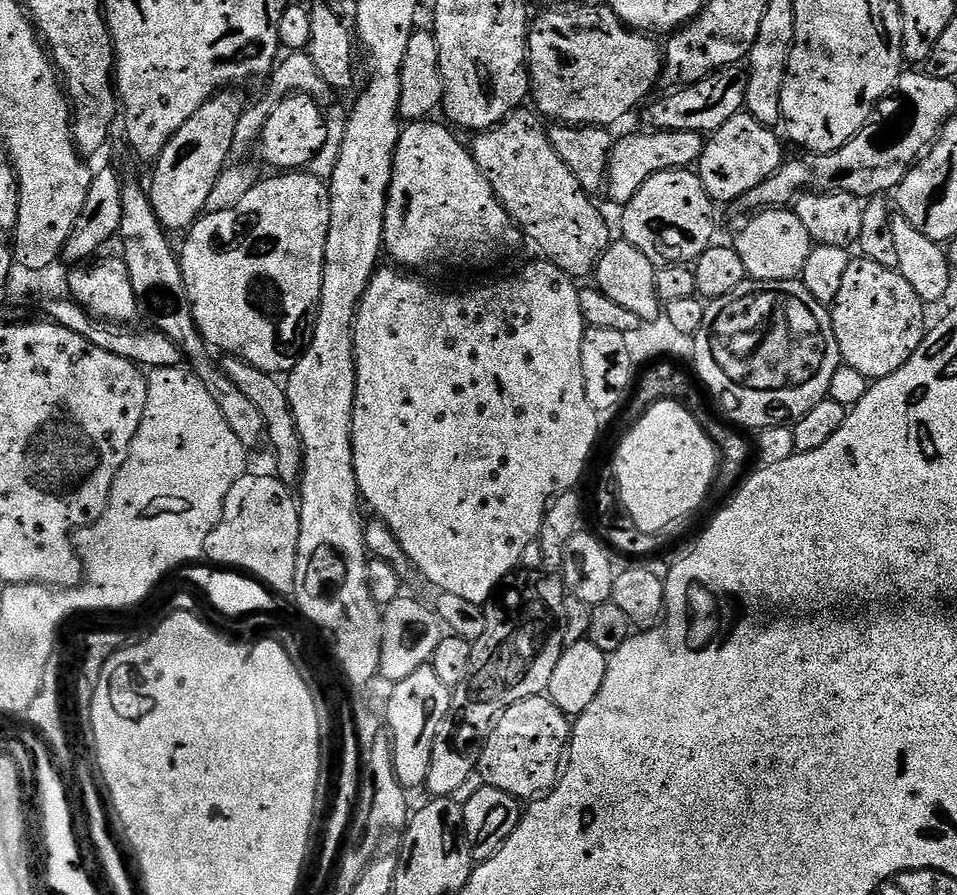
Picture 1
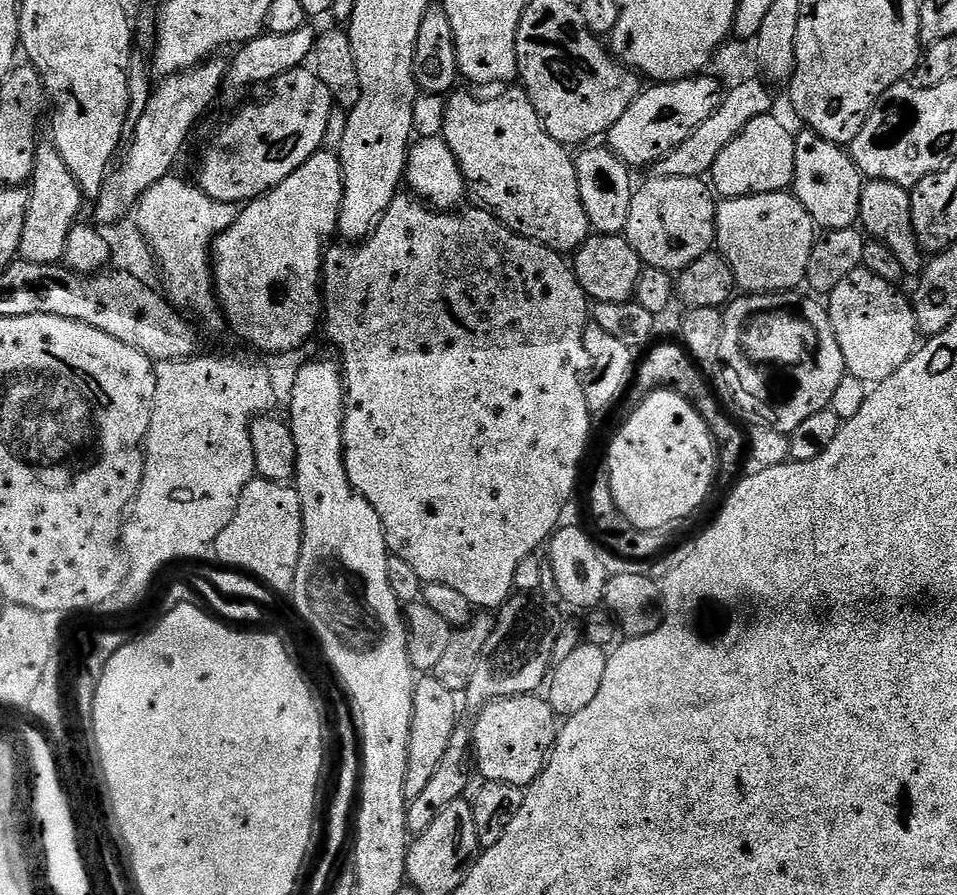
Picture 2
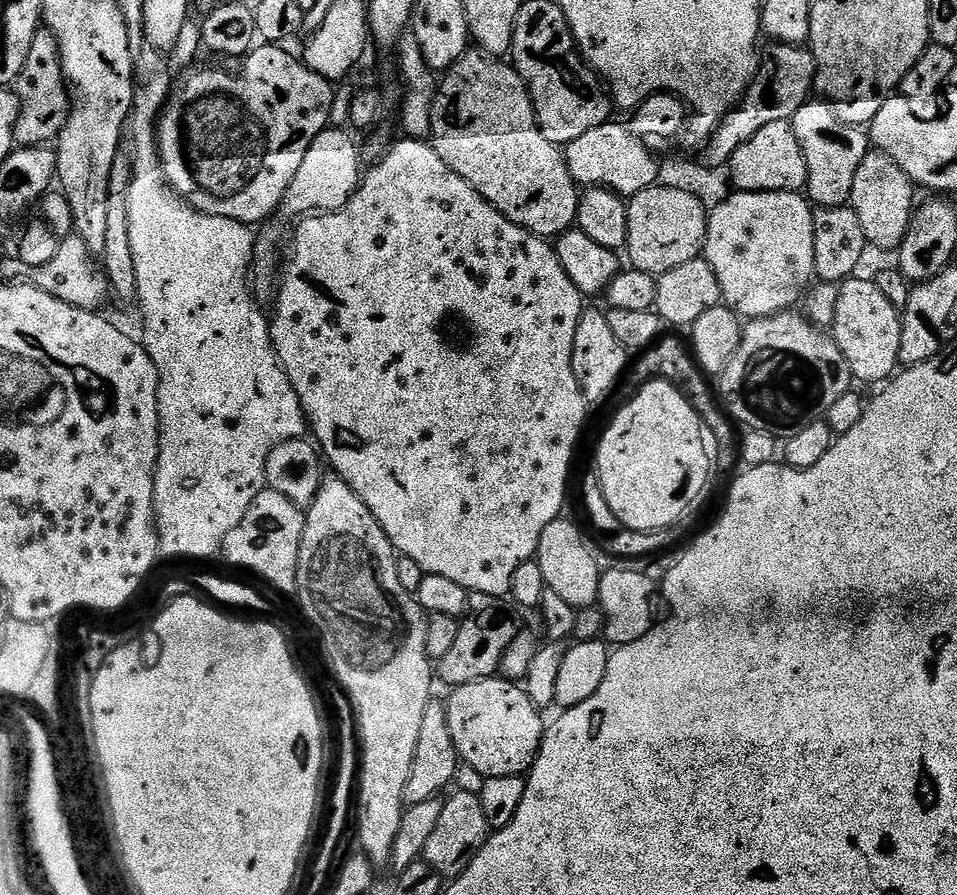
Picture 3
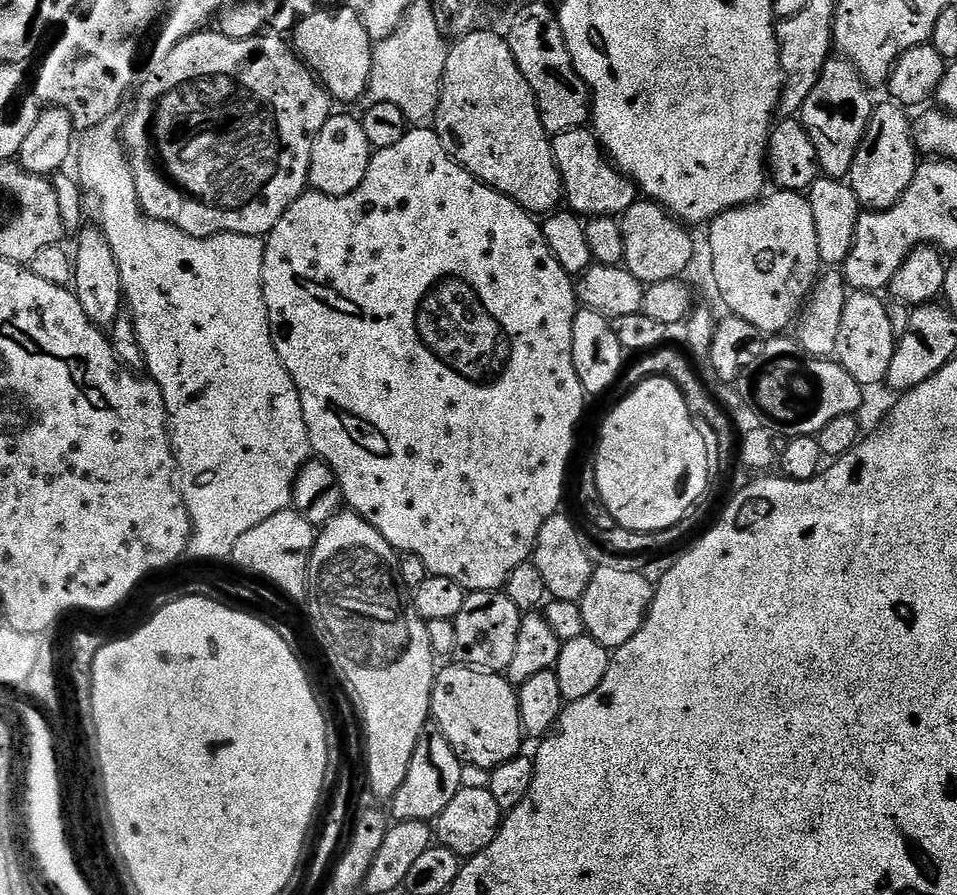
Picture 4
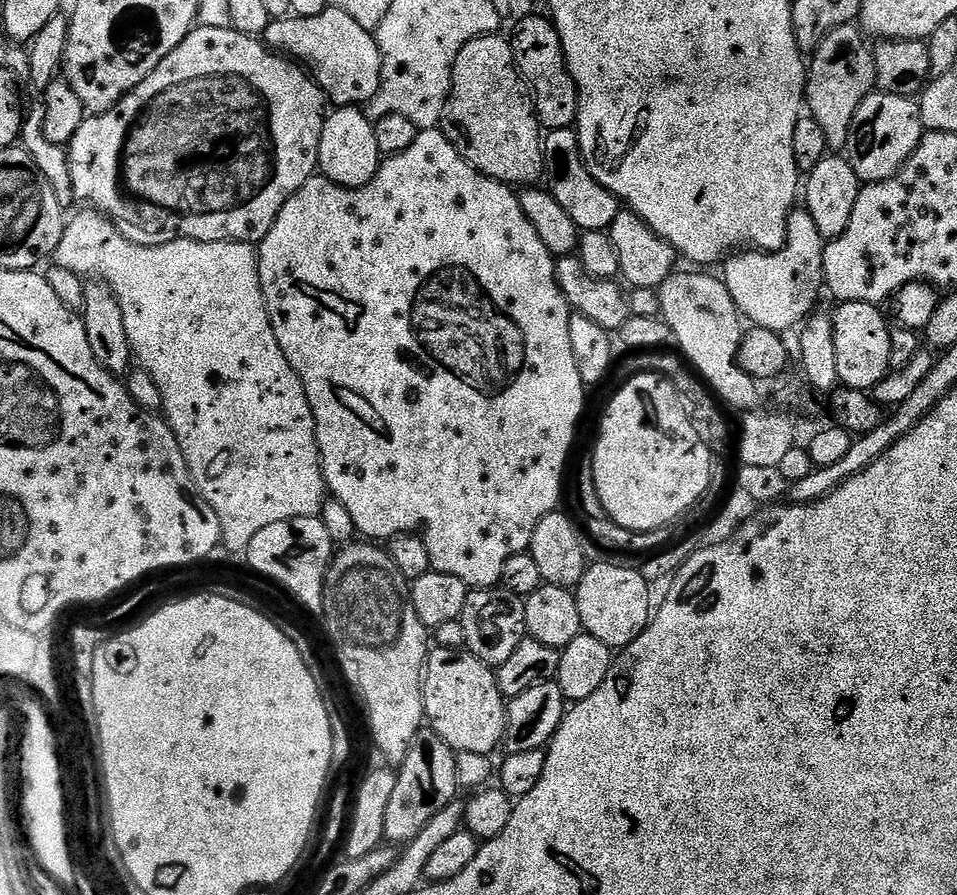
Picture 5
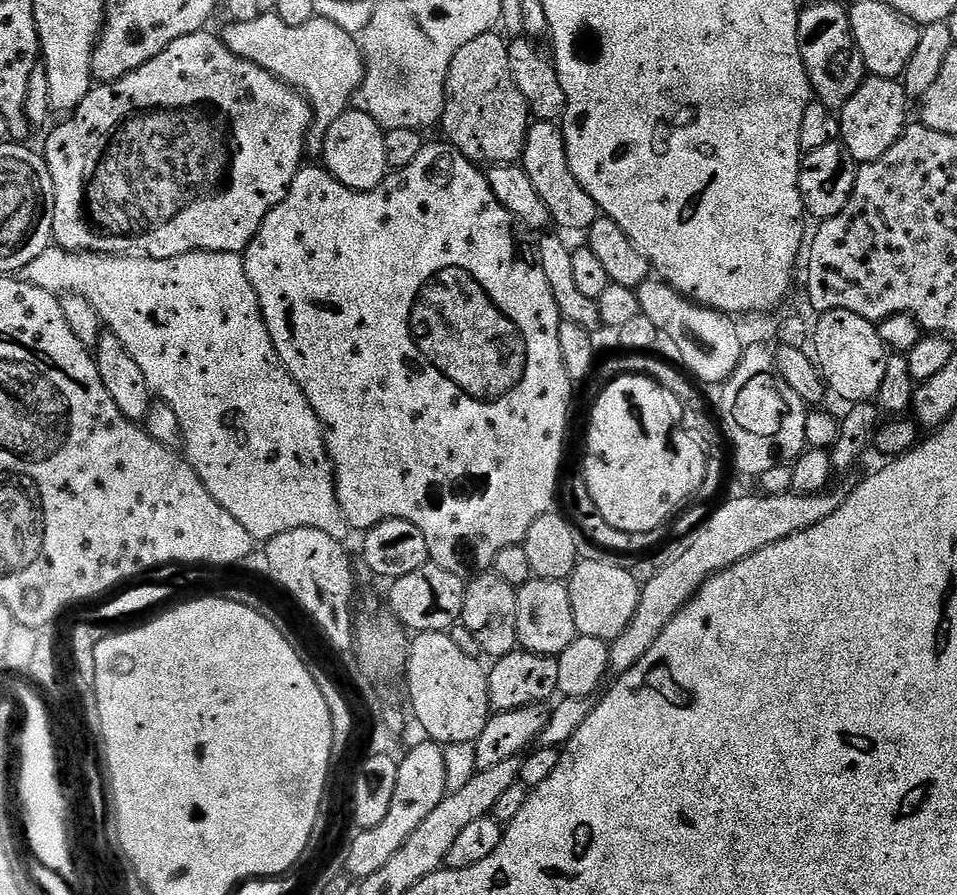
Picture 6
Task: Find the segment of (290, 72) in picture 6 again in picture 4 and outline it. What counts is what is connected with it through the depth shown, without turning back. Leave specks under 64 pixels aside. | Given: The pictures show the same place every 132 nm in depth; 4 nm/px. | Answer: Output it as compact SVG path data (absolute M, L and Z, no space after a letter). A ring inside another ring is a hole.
M349 6L327 8L303 17L297 23L290 36L294 51L332 95L333 101L340 103L341 100L344 104L363 101L370 82L374 43L354 9Z

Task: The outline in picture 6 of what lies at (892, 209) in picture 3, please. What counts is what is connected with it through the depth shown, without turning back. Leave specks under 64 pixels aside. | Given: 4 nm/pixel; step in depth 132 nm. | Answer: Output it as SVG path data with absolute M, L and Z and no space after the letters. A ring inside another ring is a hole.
M872 76L865 79L850 102L839 109L840 140L848 147L857 165L869 164L882 158L882 154L886 154L886 150L890 150L890 146L898 142L898 138L910 124L908 103L910 97L899 79L887 80L881 76Z

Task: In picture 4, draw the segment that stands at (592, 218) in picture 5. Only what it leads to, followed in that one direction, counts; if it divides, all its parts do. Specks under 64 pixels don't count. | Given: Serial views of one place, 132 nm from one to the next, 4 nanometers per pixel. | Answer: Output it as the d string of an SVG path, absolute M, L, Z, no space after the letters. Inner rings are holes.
M587 127L571 128L568 132L557 132L551 137L554 162L560 171L564 183L564 200L567 207L581 218L595 218L597 216L623 217L630 206L634 206L638 199L638 189L634 181L629 180L611 160L596 138L596 133Z

